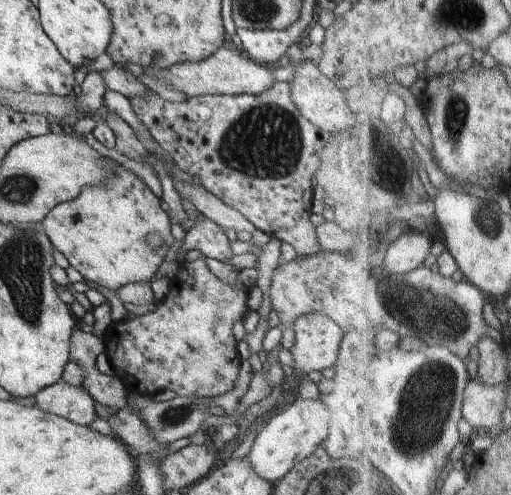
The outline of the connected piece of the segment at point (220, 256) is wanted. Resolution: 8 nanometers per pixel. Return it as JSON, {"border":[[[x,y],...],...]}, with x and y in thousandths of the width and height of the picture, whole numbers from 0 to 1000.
{"border":[[[387,428],[382,453],[364,467],[356,497],[346,513],[360,515],[376,503],[387,503],[407,519],[440,529],[442,523],[450,523],[458,515],[450,491],[452,487],[446,485],[436,461]]]}

